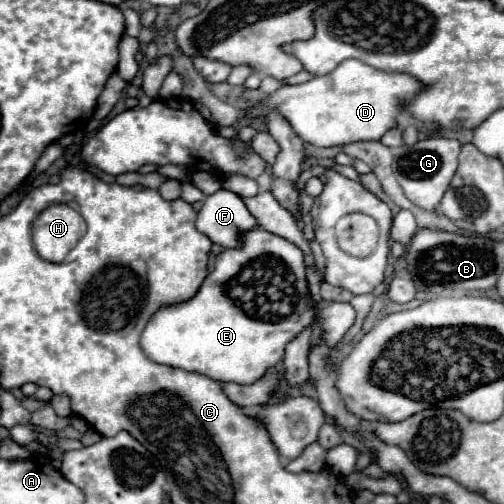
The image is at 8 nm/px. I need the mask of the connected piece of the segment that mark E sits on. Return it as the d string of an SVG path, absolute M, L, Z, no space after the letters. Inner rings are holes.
M260 227L240 233L238 241L240 247L222 249L216 255L214 271L208 273L194 297L182 303L164 305L150 317L140 345L152 361L194 371L214 381L252 383L284 357L284 347L292 337L314 323L314 305L308 291L302 251L284 237Z

